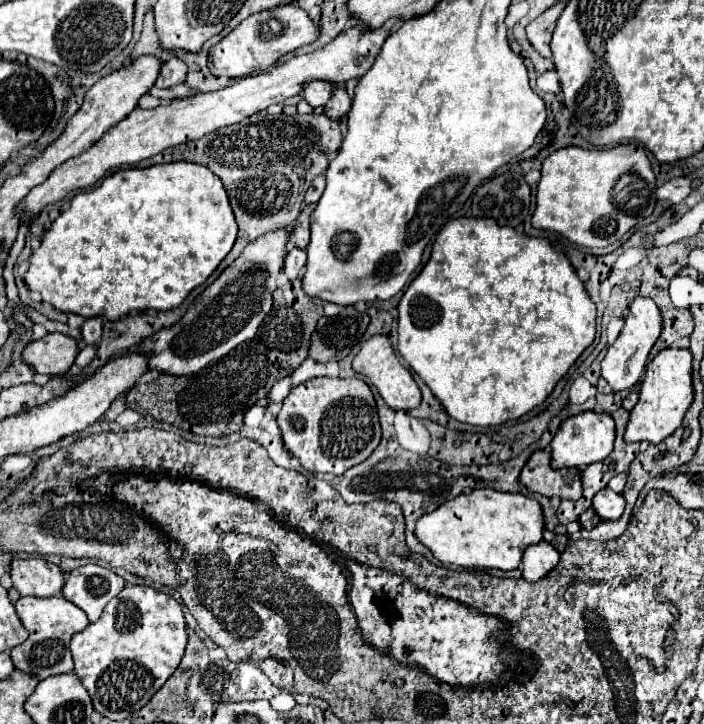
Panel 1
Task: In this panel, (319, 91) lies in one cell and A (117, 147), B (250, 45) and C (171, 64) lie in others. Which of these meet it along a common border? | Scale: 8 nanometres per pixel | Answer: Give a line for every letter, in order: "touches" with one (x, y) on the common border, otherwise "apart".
A: touches (316, 81)
B: apart
C: apart

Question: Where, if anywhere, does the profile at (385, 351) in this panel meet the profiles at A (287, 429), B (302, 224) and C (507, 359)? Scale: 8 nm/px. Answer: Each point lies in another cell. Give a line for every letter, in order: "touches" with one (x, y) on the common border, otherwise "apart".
A: touches (364, 379)
B: apart
C: touches (403, 362)

